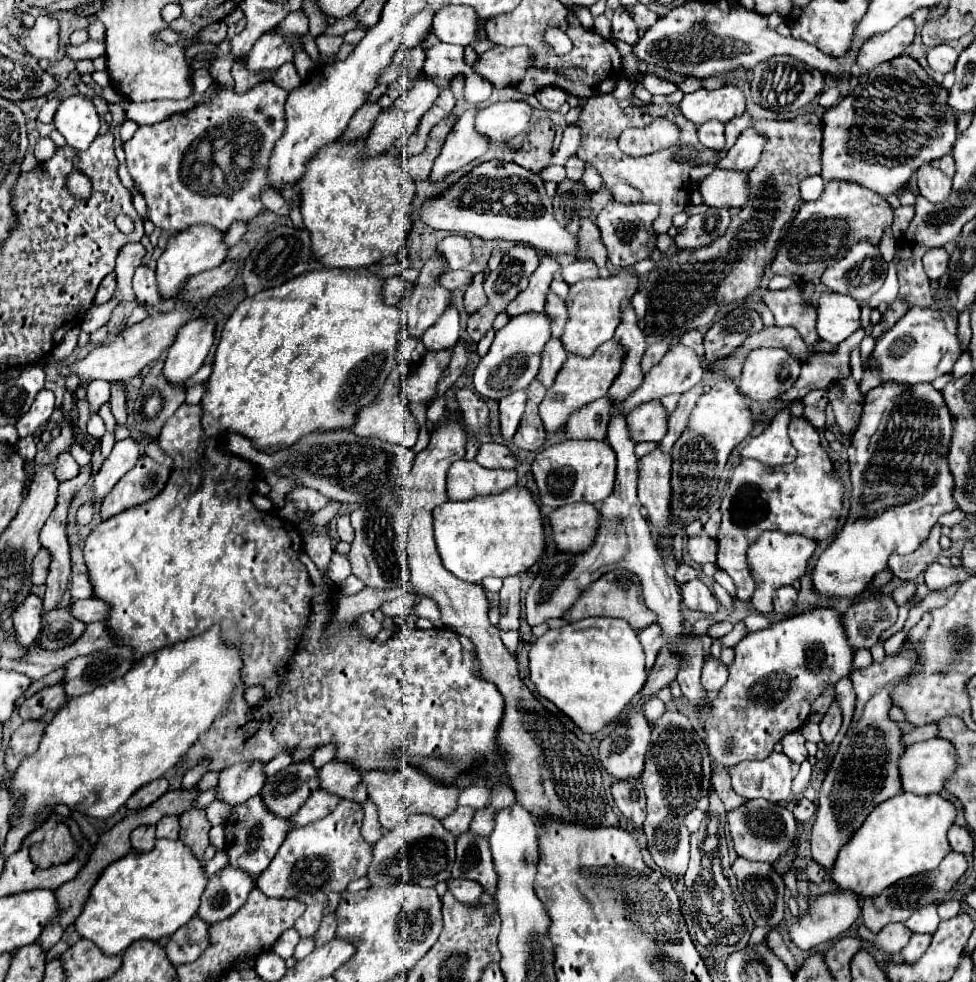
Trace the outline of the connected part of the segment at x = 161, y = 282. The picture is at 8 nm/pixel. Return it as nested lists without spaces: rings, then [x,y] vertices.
[[[194,225],[186,231],[170,237],[168,247],[160,255],[158,267],[156,267],[156,281],[158,281],[160,297],[164,297],[164,299],[176,297],[180,293],[180,289],[184,287],[186,279],[190,279],[206,269],[218,267],[226,259],[226,251],[228,251],[228,247],[222,245],[222,233],[214,231],[214,227],[208,227],[208,225]]]

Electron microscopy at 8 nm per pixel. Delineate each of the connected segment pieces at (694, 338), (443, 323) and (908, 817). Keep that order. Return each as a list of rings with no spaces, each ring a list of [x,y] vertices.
[[[694,329],[682,335],[679,342],[692,348],[700,356],[700,359],[704,361],[703,341],[703,334],[699,330]]]
[[[450,305],[440,319],[422,335],[422,343],[432,351],[454,347],[460,339],[460,330],[460,313],[454,305]]]
[[[900,793],[880,803],[854,833],[852,841],[842,847],[830,879],[840,889],[850,889],[860,897],[880,895],[886,887],[900,879],[932,871],[944,855],[952,851],[946,833],[956,823],[956,805],[940,793],[916,795]]]

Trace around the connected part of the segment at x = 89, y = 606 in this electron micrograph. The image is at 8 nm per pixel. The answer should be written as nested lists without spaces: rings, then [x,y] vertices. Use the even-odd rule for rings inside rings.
[[[84,599],[84,601],[72,601],[72,615],[84,623],[94,623],[94,621],[106,621],[110,613],[108,603],[102,599]]]

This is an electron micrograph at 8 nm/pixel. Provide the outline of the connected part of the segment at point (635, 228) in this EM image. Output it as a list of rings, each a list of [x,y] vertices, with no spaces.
[[[614,199],[598,213],[596,225],[602,231],[602,241],[608,249],[608,259],[616,269],[630,267],[642,259],[648,259],[652,253],[650,241],[656,237],[652,227],[648,227],[648,219],[652,221],[652,205],[650,203],[616,203]]]

